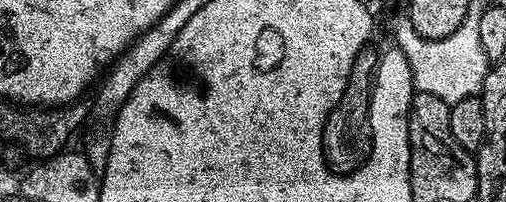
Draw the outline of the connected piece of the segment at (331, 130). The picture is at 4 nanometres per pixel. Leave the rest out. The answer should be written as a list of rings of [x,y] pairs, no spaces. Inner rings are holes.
[[[370,52],[359,54],[352,64],[350,78],[338,101],[338,107],[322,129],[322,152],[326,155],[326,167],[335,174],[352,174],[360,169],[372,153],[372,119],[370,117],[370,91],[374,89],[374,76],[378,58]]]

